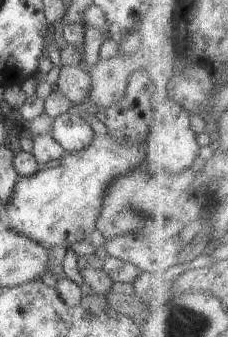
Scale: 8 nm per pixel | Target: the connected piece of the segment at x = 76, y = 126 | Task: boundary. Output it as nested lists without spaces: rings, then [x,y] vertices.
[[[61,114],[53,119],[52,138],[67,153],[78,152],[92,144],[95,133],[79,115]]]

